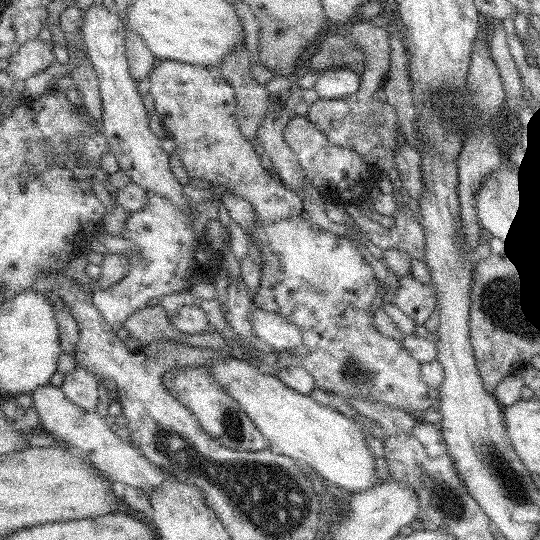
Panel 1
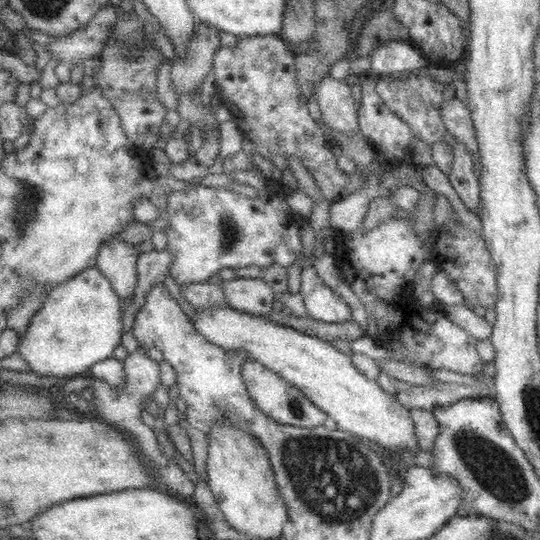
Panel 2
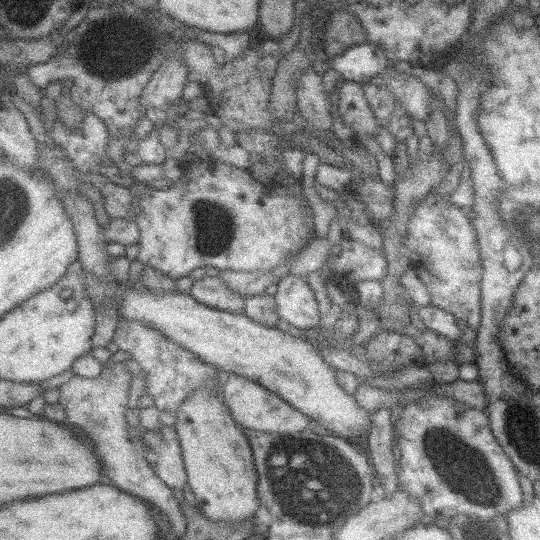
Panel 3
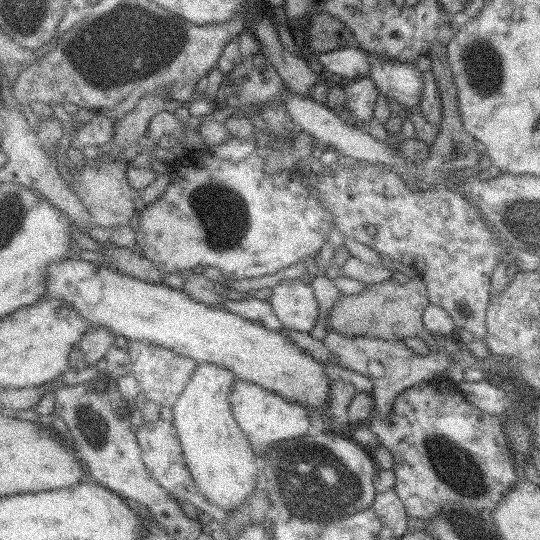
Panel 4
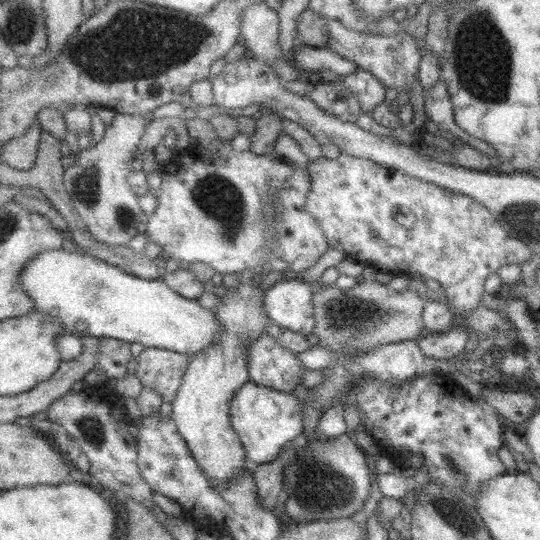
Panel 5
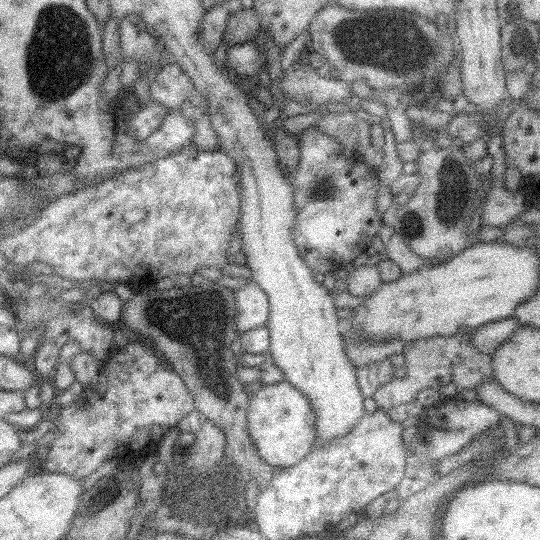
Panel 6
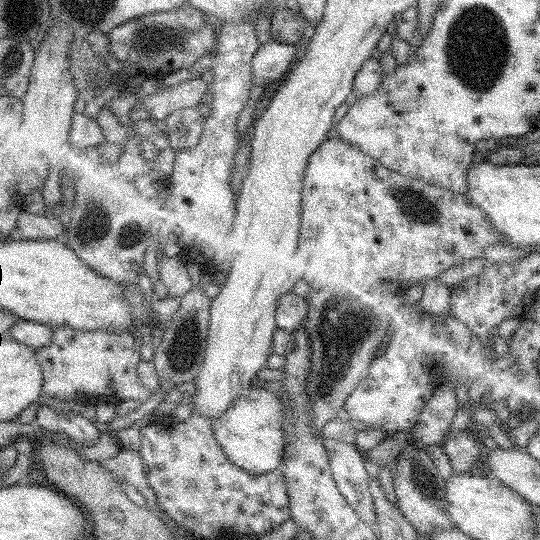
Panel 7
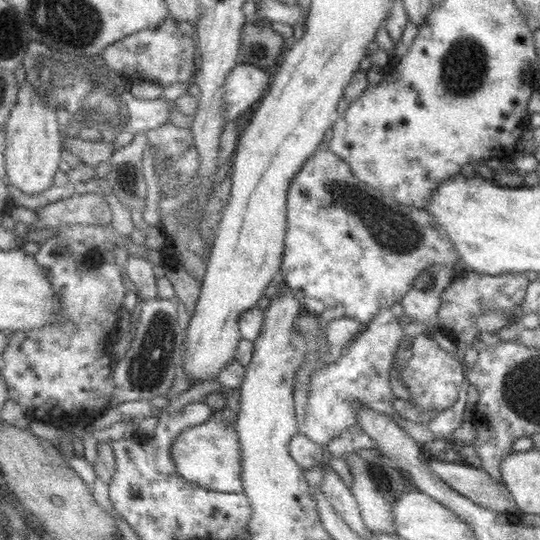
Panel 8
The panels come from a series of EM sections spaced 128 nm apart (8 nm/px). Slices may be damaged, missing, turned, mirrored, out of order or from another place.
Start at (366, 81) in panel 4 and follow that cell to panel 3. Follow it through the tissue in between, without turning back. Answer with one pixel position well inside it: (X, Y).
(356, 112)

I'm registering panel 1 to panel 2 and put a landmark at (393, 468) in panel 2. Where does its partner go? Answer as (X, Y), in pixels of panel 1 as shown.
(332, 491)

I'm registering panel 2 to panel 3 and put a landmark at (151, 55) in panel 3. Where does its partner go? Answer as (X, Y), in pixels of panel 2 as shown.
(169, 55)

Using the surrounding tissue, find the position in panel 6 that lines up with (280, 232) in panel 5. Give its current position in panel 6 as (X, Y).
(259, 232)

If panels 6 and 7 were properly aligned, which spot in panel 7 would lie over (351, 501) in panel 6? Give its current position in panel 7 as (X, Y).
(193, 504)

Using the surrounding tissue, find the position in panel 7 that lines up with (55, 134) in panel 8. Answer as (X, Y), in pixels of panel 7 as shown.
(72, 119)

